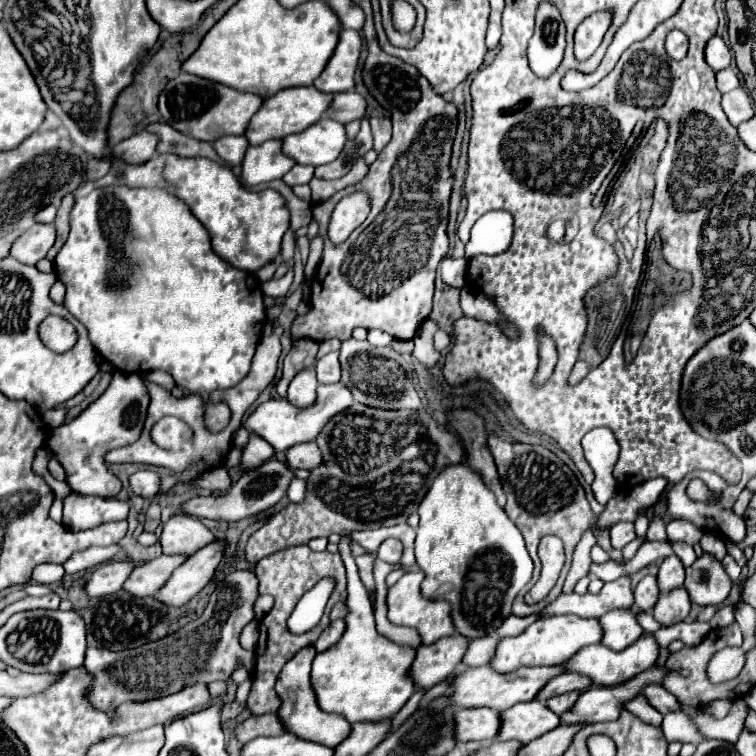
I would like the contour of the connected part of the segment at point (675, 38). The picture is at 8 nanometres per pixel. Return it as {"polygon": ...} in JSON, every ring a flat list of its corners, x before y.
{"polygon":[[672,30,666,40,666,52,675,60,681,60,687,53,688,38,680,30]]}

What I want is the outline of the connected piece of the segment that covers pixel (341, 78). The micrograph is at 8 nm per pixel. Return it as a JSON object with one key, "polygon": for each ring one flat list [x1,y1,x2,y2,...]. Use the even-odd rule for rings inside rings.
{"polygon":[[340,32,340,42,334,50,334,56,326,64,324,72,316,78,314,86,324,92,348,92,354,88,354,74,360,58,362,38,358,32]]}

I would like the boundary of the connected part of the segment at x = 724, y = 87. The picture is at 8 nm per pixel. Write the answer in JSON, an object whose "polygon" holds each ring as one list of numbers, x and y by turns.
{"polygon":[[726,68,724,72,718,72,716,74,716,80,718,80,718,90,722,94,740,86,740,80,738,80,738,76,736,76,736,72,732,68]]}

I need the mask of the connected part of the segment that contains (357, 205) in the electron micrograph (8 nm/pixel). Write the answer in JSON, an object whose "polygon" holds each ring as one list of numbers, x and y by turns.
{"polygon":[[356,192,342,198,330,220,328,228,330,240,334,244,344,242,344,238,348,238,354,232,354,228,366,220,368,212,370,206,368,206,368,196,364,196,364,192]]}

